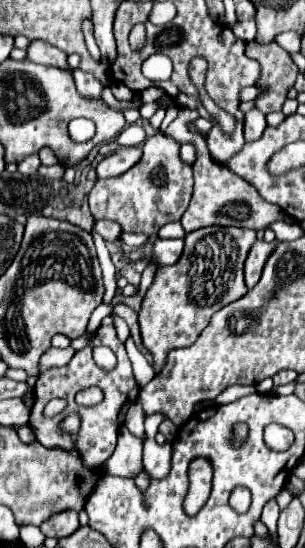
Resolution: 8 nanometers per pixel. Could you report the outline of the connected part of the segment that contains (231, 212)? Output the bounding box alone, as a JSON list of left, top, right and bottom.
[162,108,284,234]

